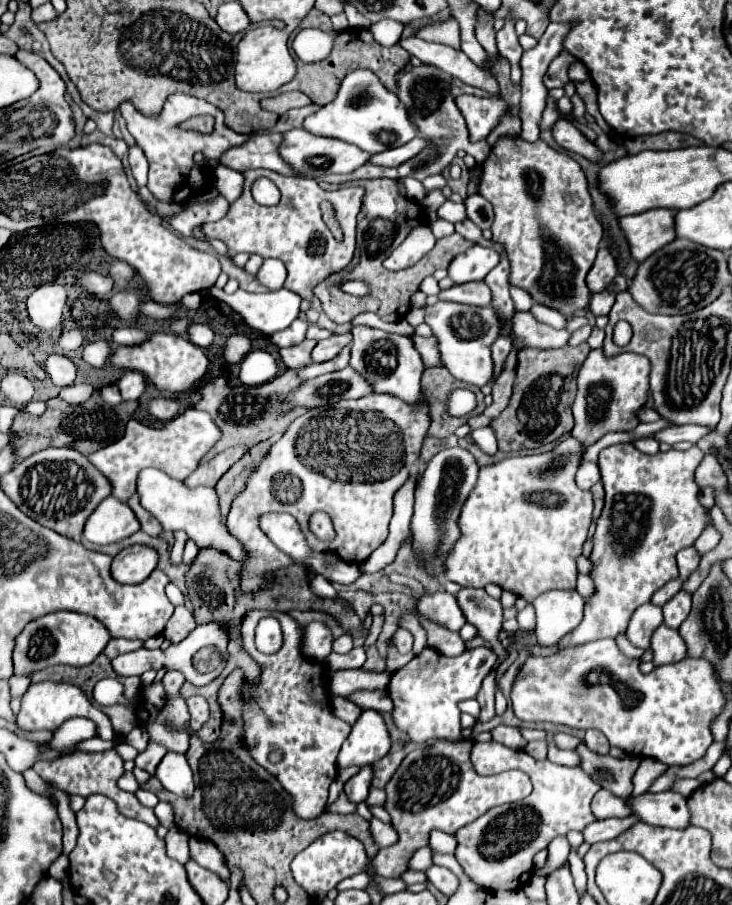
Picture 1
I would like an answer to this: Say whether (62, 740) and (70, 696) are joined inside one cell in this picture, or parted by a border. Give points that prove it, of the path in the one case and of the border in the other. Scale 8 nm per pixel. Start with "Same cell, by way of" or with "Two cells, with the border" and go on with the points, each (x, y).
Two cells, with the border (54, 732), (66, 721), (73, 718), (84, 718), (95, 723), (96, 737)

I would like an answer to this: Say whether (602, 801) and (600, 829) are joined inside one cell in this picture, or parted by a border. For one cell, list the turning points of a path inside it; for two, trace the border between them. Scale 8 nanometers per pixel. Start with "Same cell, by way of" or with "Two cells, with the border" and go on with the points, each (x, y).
Two cells, with the border (596, 819), (625, 819), (632, 815)

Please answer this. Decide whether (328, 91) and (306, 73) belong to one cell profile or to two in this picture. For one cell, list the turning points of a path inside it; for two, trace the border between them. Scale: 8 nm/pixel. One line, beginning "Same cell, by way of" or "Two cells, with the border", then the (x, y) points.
Same cell, by way of (322, 78)

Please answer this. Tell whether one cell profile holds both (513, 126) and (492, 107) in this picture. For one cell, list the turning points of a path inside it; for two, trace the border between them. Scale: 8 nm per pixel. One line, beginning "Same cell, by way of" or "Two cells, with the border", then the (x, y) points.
Two cells, with the border (486, 139), (489, 132), (510, 109)

